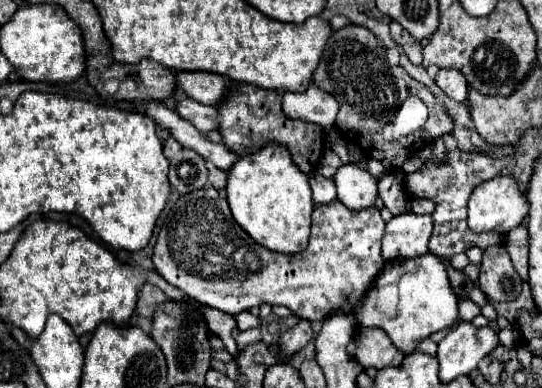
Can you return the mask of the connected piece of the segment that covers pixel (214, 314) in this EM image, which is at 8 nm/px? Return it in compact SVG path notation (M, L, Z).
M205 307L203 309L203 315L207 319L209 331L215 333L215 335L219 335L219 337L223 337L227 351L233 357L237 357L237 345L235 345L235 339L233 339L233 331L237 329L235 317L233 315L227 315L227 313L221 313L219 309L211 309L211 307Z

